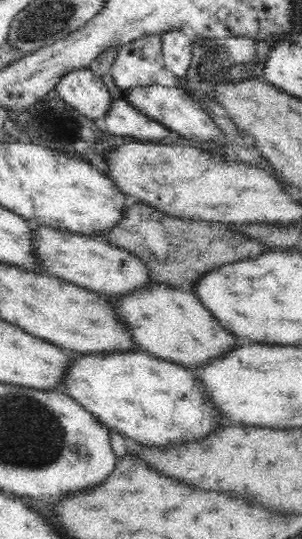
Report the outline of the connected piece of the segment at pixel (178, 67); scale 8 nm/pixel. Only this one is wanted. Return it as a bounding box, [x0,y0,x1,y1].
[162,29,192,79]

